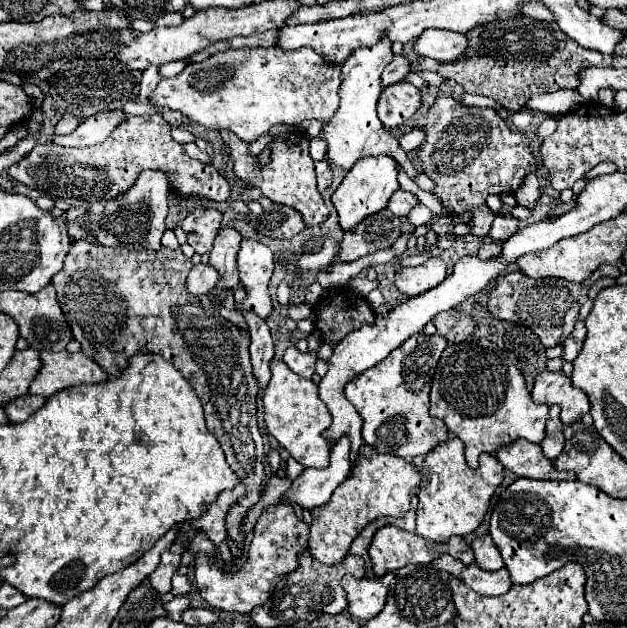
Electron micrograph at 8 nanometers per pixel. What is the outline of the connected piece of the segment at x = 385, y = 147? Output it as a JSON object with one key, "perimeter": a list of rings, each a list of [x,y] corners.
{"perimeter":[[[382,34],[374,46],[362,46],[350,54],[342,64],[342,86],[340,86],[340,108],[324,128],[328,142],[328,162],[336,168],[352,168],[360,158],[390,154],[402,166],[411,179],[418,174],[414,163],[400,148],[398,140],[382,128],[382,122],[376,116],[376,102],[382,92],[380,74],[388,62],[392,62],[392,42]]]}

